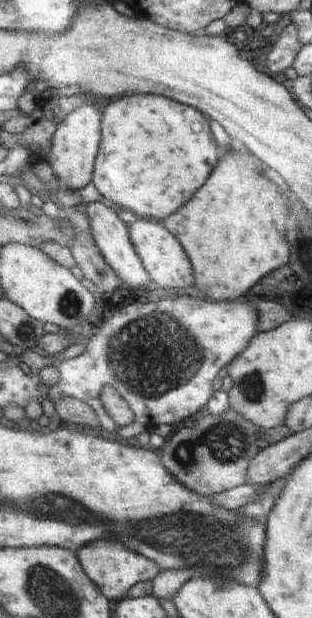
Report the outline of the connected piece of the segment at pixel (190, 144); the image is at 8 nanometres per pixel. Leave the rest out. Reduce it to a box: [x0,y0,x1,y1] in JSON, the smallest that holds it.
[94,95,219,222]

